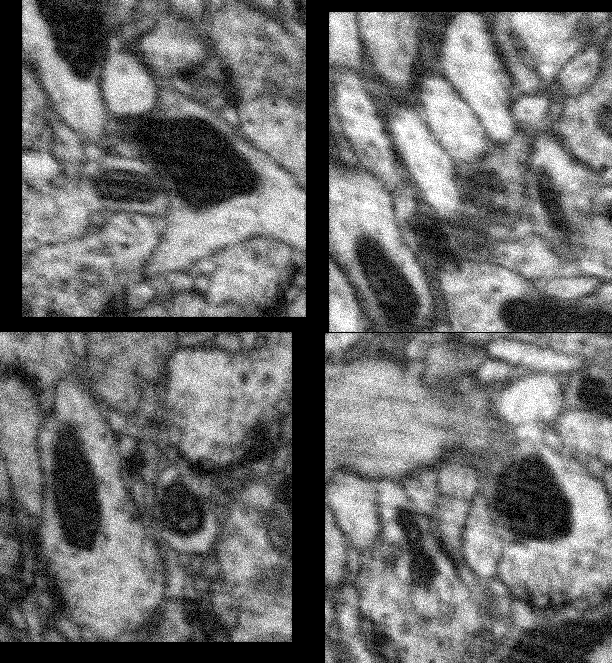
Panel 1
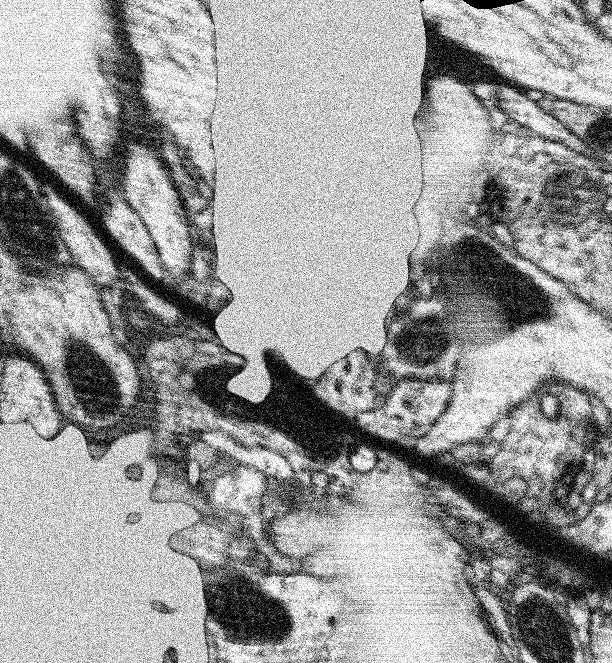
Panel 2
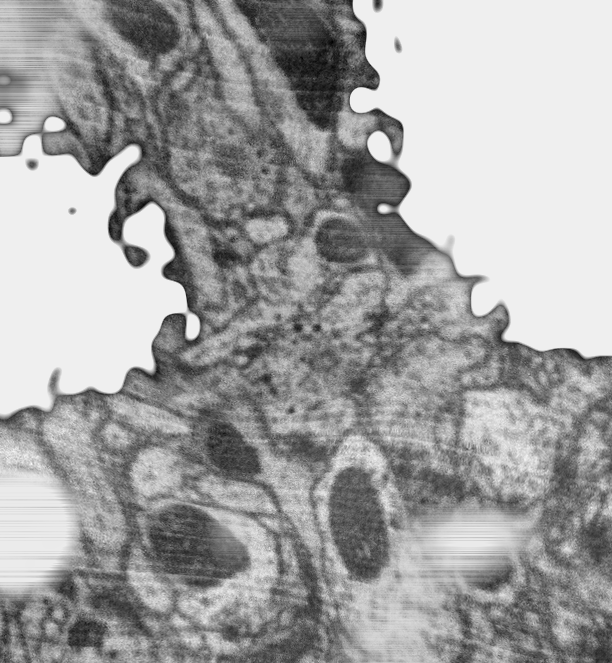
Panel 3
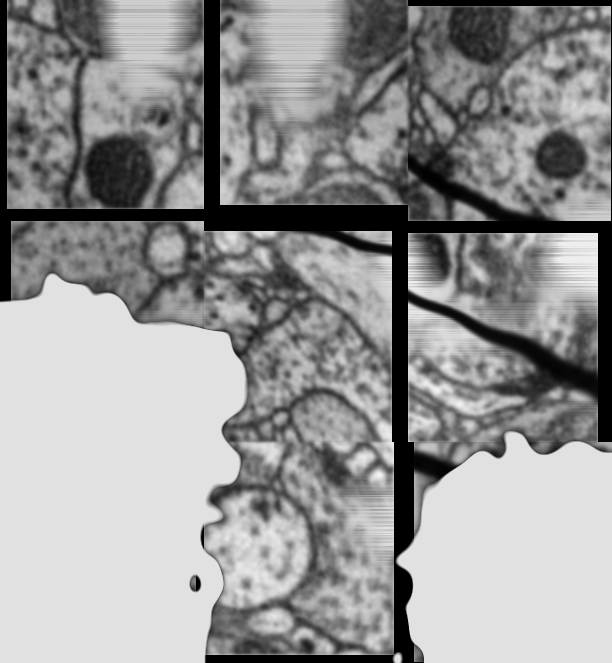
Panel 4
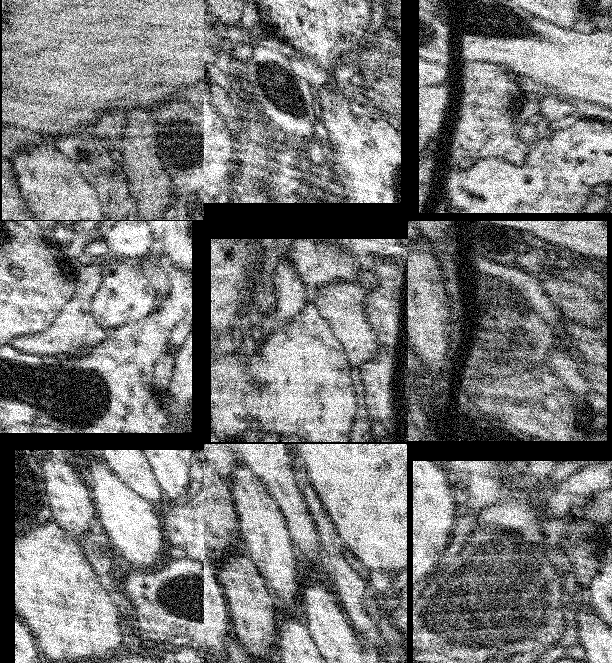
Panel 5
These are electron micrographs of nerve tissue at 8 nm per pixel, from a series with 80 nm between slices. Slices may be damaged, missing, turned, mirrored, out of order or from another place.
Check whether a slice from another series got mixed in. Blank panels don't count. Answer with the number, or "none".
4

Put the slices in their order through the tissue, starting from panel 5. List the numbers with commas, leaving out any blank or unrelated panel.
5, 2, 1, 3

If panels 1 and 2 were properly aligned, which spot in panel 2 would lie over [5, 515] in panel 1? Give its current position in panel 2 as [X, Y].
[335, 605]

